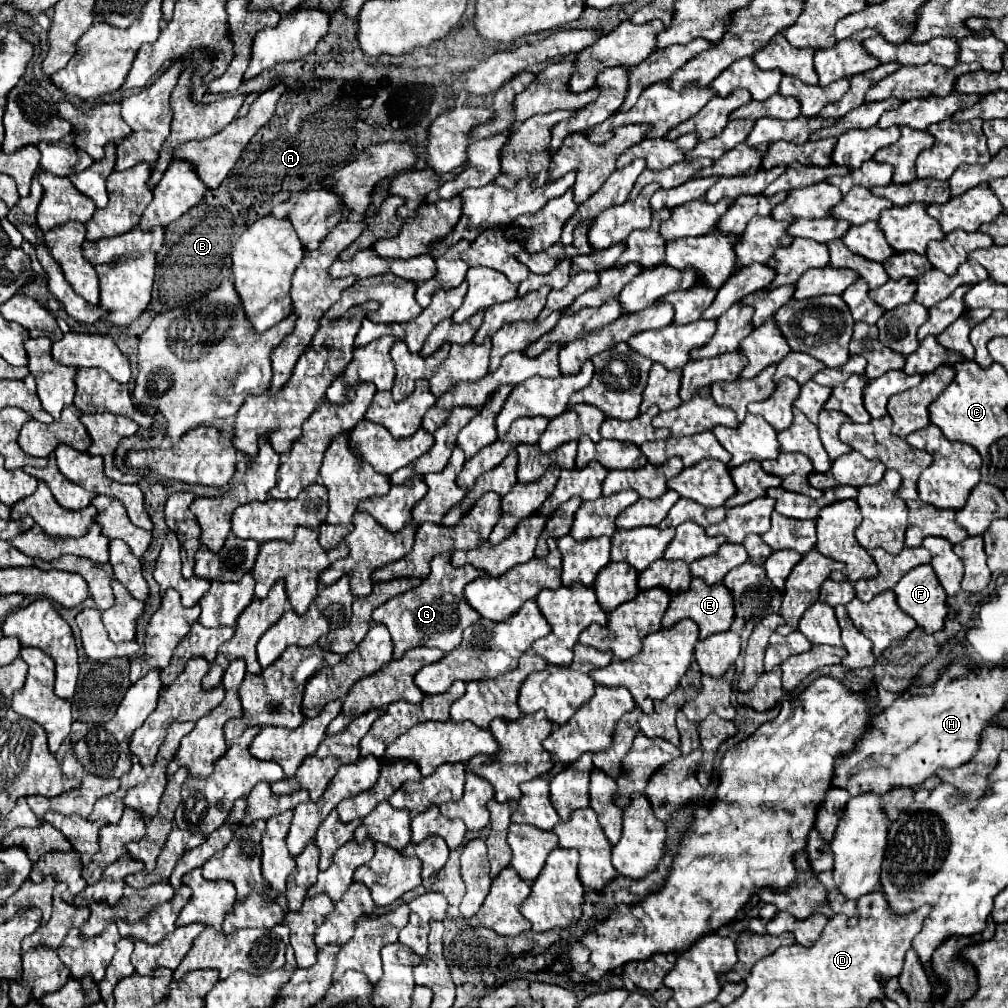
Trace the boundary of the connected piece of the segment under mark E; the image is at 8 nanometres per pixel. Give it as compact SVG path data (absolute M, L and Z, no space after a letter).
M693 579L691 581L691 589L687 593L679 593L671 599L669 609L665 611L663 617L663 627L671 627L681 619L693 619L699 625L699 639L705 639L713 633L721 633L727 631L735 619L735 609L733 609L733 597L727 591L727 587L723 583L717 585L705 585L705 581Z

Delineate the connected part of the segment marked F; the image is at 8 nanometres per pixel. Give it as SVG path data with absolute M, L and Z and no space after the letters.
M919 565L895 585L899 607L911 615L927 633L941 631L949 613L947 593L941 589L931 565Z

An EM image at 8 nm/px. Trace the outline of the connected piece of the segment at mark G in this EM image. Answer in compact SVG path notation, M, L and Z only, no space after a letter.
M439 553L431 561L431 573L417 589L395 595L373 613L375 623L383 623L393 637L393 659L399 659L407 649L413 647L437 647L445 653L453 651L461 643L461 633L479 619L479 613L467 603L463 589L469 581L483 573L471 565L453 567L451 553Z

